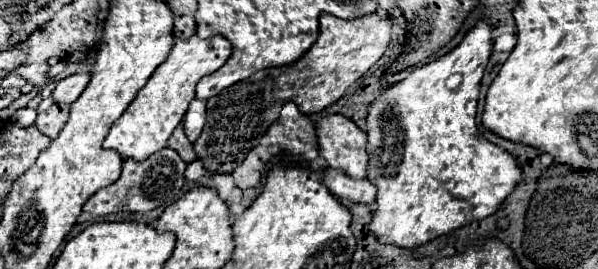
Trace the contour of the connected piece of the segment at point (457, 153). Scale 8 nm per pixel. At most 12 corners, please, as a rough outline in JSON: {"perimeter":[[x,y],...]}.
{"perimeter":[[491,25],[367,109],[383,243],[497,211],[515,157],[475,125]]}

